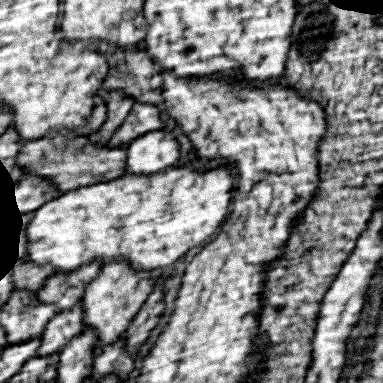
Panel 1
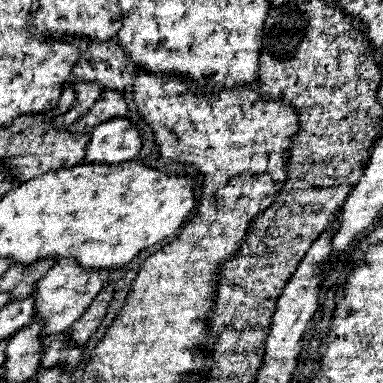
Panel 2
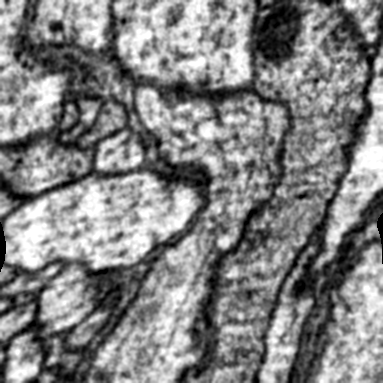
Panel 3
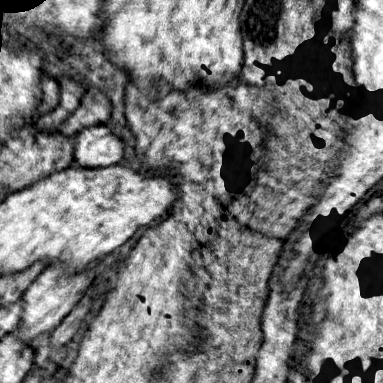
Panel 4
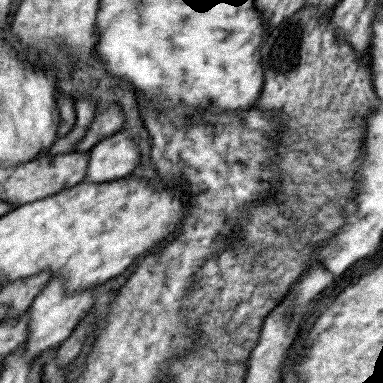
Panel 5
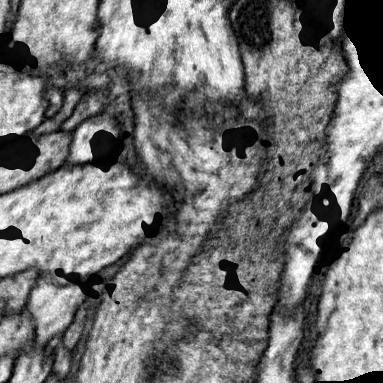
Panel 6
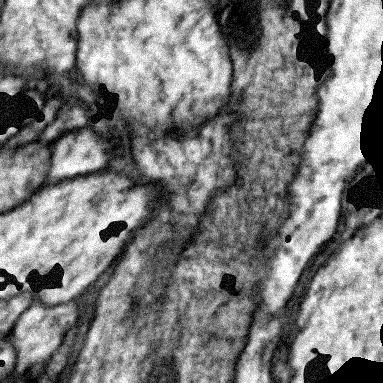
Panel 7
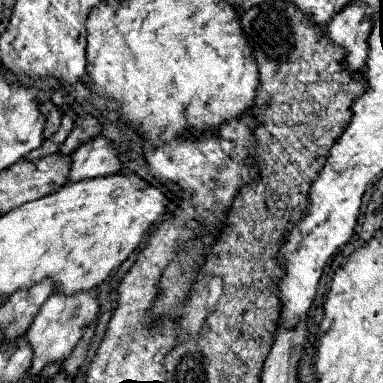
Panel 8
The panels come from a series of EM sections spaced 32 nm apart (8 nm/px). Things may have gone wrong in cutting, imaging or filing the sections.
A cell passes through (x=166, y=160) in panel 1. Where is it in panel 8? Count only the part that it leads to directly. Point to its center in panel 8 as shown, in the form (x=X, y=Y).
(x=96, y=159)

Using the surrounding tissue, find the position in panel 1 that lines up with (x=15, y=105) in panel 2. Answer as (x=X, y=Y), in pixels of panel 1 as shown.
(x=46, y=123)

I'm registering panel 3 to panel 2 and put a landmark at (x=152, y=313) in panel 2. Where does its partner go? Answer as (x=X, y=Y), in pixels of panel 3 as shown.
(x=162, y=311)

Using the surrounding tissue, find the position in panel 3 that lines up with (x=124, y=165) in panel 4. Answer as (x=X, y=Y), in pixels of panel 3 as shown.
(x=144, y=171)

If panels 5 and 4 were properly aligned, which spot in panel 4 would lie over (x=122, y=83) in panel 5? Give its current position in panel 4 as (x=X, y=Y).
(x=117, y=74)

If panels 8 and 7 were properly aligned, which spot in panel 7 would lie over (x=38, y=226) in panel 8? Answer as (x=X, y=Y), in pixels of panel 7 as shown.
(x=14, y=245)

